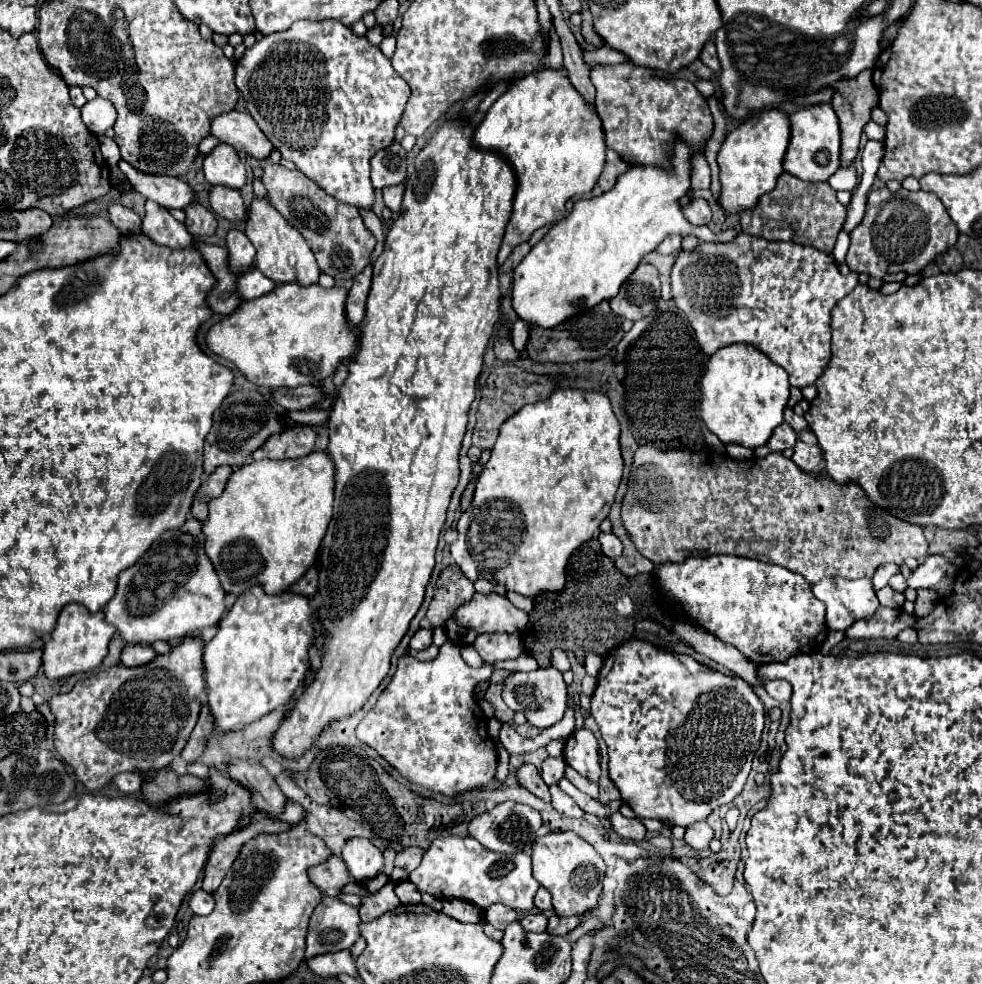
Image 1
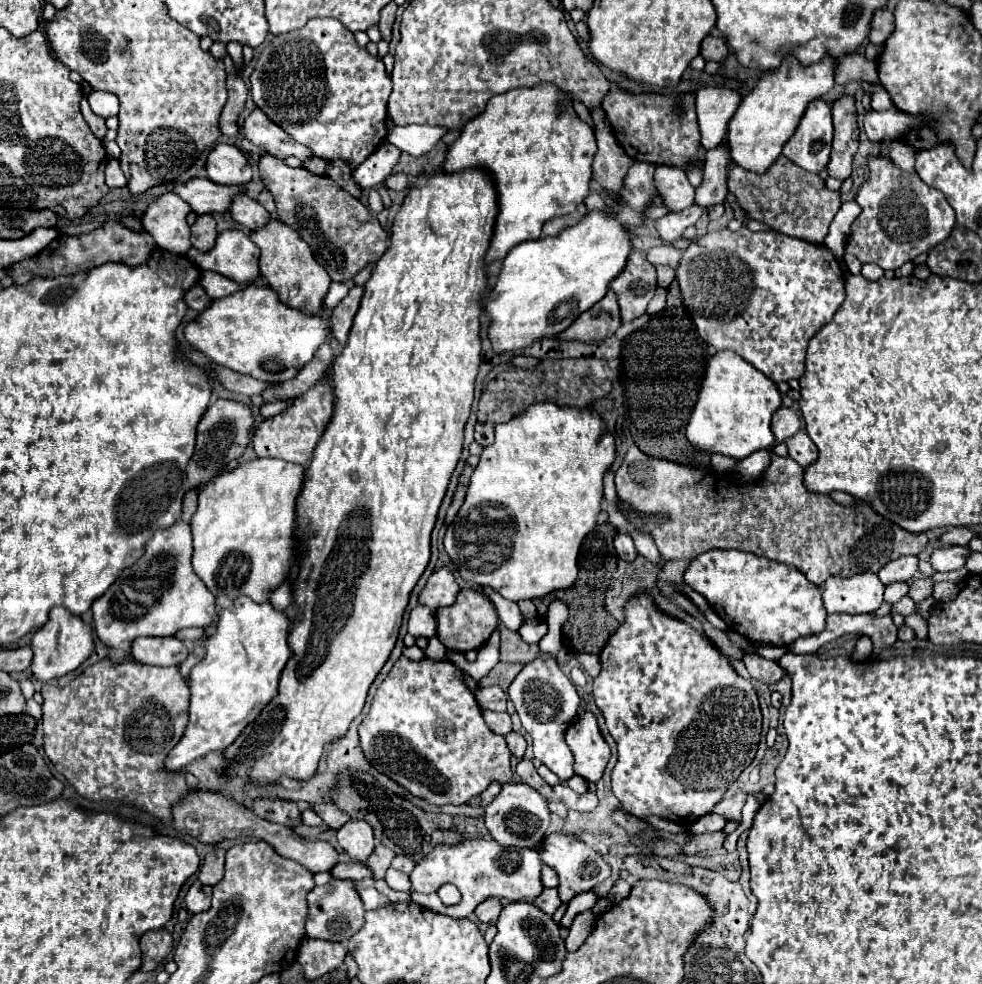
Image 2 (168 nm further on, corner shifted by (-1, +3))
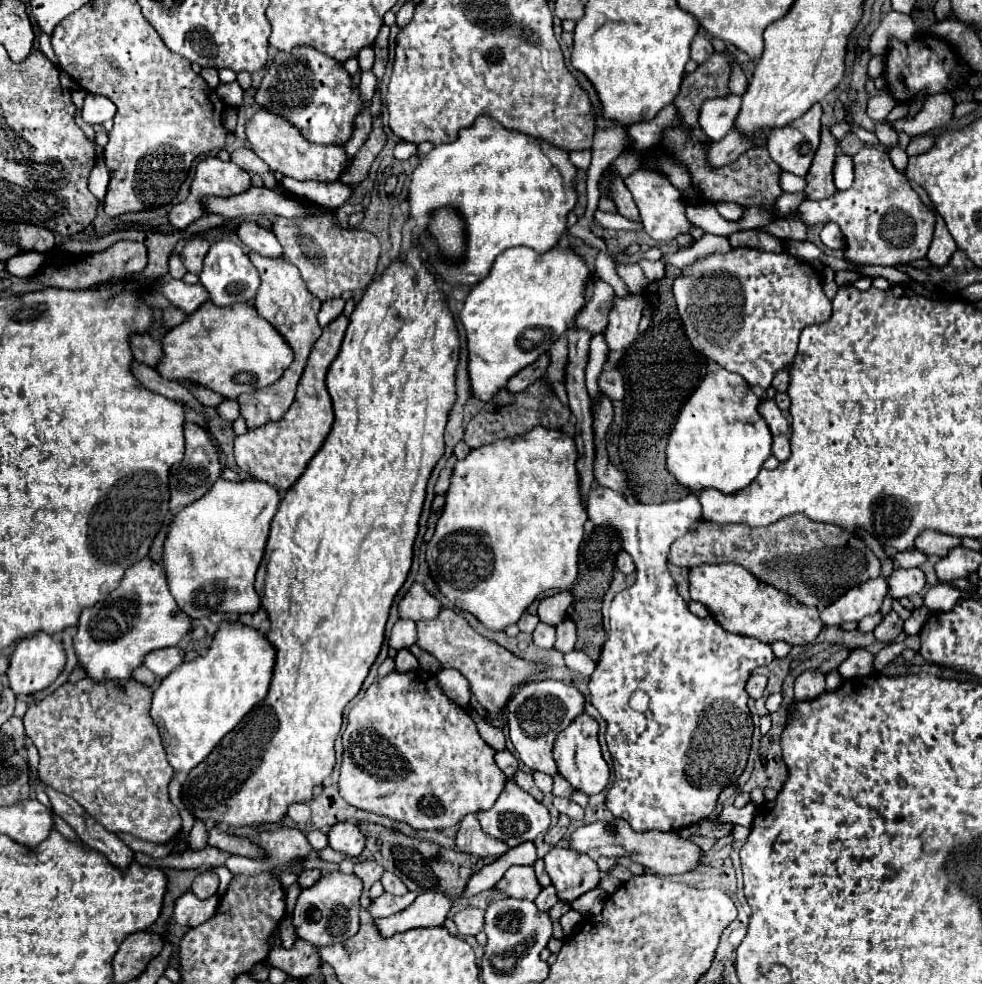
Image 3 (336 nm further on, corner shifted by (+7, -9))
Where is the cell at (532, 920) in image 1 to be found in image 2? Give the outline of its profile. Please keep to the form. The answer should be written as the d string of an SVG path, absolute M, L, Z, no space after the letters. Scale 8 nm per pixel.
M553 888L553 890L543 890L543 892L533 900L533 904L535 904L537 908L541 908L541 912L553 916L555 910L561 906L561 900L559 900L559 896L557 896L557 890Z

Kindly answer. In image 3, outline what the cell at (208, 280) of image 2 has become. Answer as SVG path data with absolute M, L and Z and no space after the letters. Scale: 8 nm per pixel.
M165 274L159 280L159 292L185 314L195 312L203 302L209 300L209 294L201 284L185 284L183 280L171 278L171 274Z

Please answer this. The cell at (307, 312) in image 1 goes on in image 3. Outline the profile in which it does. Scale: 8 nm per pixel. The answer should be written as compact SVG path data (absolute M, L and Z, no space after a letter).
M205 302L185 322L173 326L161 340L163 356L157 362L157 372L175 382L193 382L221 394L237 398L243 392L265 388L281 378L285 366L293 362L289 344L261 318L249 302L235 306L215 306Z

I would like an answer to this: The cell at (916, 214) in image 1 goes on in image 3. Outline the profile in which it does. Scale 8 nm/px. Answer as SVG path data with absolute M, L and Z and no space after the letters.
M865 146L861 148L855 156L855 182L849 190L837 190L833 196L825 198L825 200L805 200L799 208L797 214L799 218L807 224L807 226L815 226L815 224L827 224L827 222L835 222L839 224L843 236L845 236L845 258L857 264L877 264L877 266L895 266L895 264L907 264L919 258L927 256L927 250L931 246L933 240L933 230L935 230L935 214L931 212L931 208L927 208L923 204L923 200L919 198L919 194L909 186L907 178L903 176L903 172L899 172L891 160L889 154L883 146L875 148L875 146Z

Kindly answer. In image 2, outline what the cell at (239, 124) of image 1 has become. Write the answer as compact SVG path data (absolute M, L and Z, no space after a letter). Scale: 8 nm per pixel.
M255 108L243 122L243 138L247 138L251 144L263 148L267 154L275 158L287 158L287 156L297 156L301 162L311 158L313 154L293 142L285 130L281 130L277 124L273 124L259 108Z

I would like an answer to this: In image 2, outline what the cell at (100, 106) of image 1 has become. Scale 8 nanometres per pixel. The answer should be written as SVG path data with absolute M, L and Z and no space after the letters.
M93 92L87 96L91 110L101 116L101 118L109 118L109 116L117 116L119 112L119 100L115 94L109 92Z

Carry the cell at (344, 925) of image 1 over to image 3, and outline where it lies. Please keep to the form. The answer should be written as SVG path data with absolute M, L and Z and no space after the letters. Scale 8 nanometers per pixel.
M331 872L319 878L311 888L303 888L297 896L297 904L293 910L293 926L299 938L307 940L313 946L327 946L345 942L359 930L359 898L363 884L355 874Z

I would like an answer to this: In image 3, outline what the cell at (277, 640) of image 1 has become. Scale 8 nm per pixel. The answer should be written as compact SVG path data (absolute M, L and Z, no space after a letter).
M223 622L205 656L199 656L191 662L183 662L177 670L173 670L169 676L163 678L163 684L159 684L153 692L149 716L153 718L161 734L167 760L175 772L189 772L199 762L203 762L207 754L217 746L217 742L229 730L233 730L253 706L257 706L267 696L273 664L275 664L275 648L263 634L259 634L251 626Z

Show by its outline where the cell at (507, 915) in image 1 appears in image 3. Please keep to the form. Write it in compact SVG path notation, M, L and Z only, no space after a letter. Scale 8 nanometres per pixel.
M465 908L453 916L453 922L461 936L475 936L477 932L483 930L483 924L485 924L483 916L485 912L479 908Z

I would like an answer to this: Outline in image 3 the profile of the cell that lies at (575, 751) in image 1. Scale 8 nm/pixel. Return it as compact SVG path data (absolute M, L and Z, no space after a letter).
M579 714L557 738L553 744L553 758L557 762L559 774L575 788L583 790L585 794L599 794L607 782L609 782L609 766L601 756L601 748L597 742L597 720L591 718L589 714Z

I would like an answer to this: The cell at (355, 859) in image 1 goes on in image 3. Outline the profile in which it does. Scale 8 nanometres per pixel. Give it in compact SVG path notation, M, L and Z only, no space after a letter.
M349 820L331 826L327 836L329 836L329 846L347 856L359 856L365 848L365 836L359 830L359 824Z

